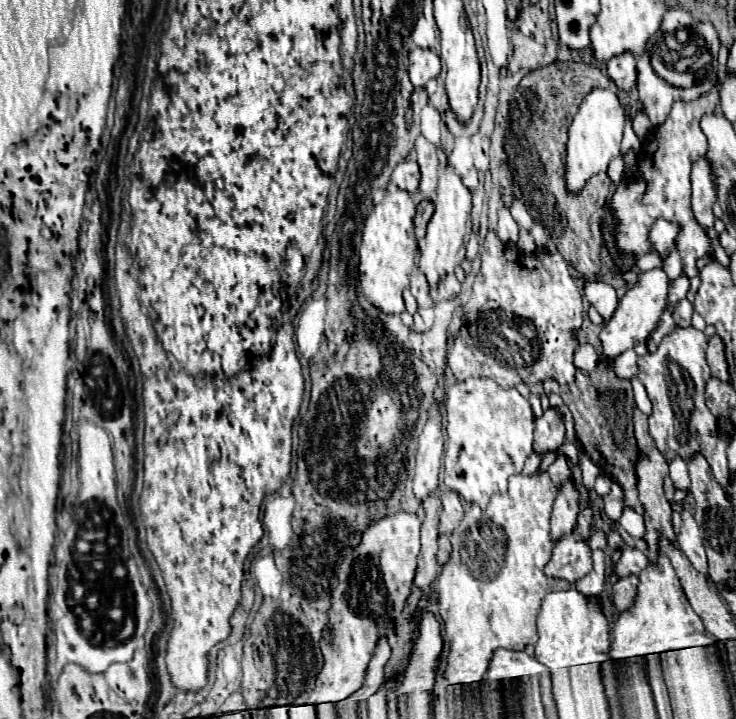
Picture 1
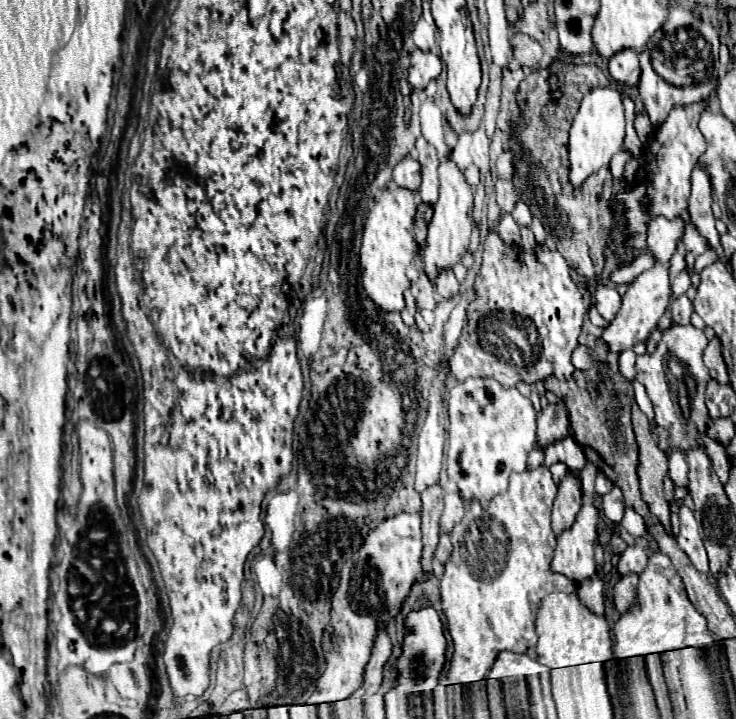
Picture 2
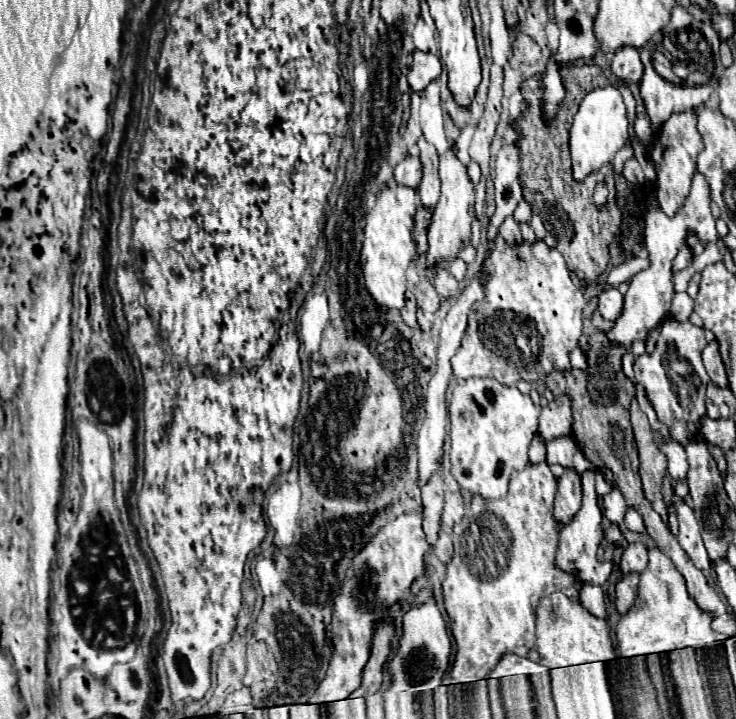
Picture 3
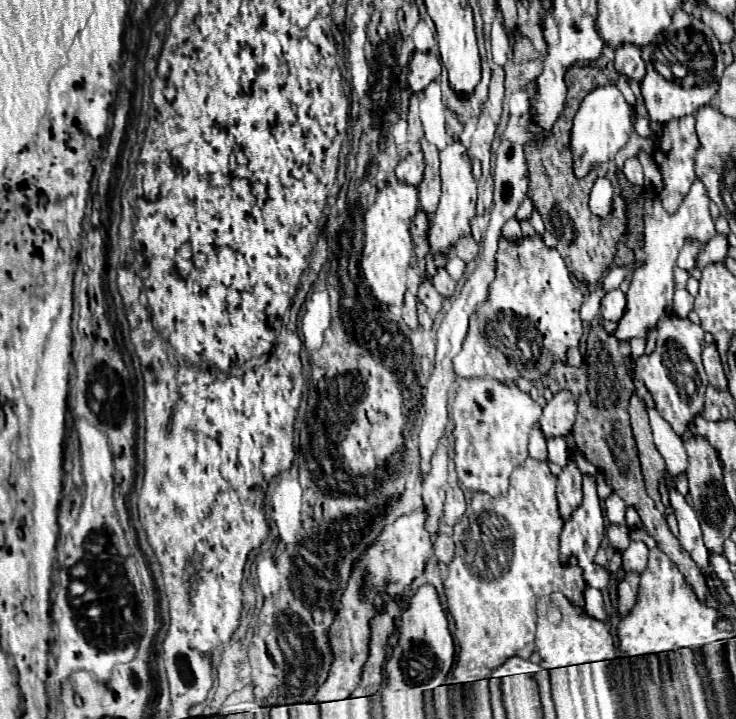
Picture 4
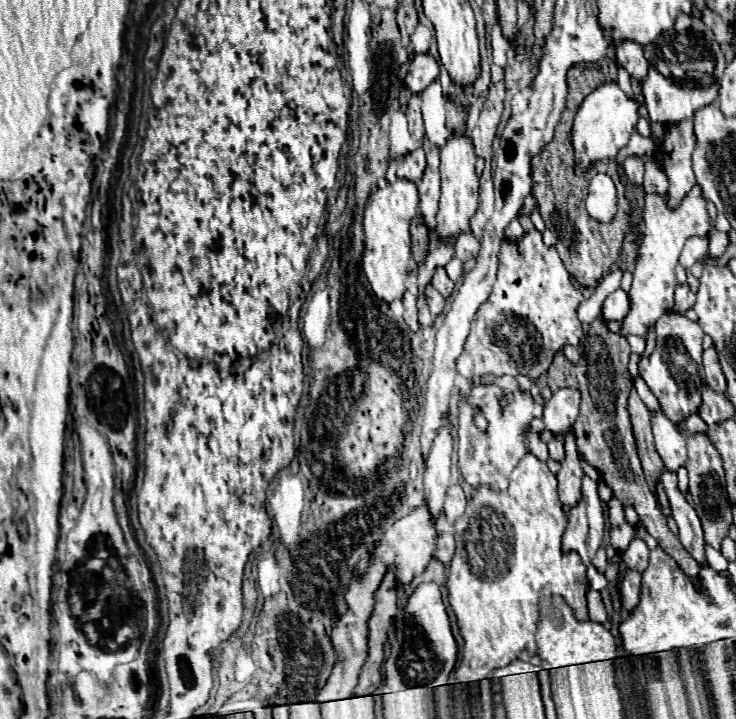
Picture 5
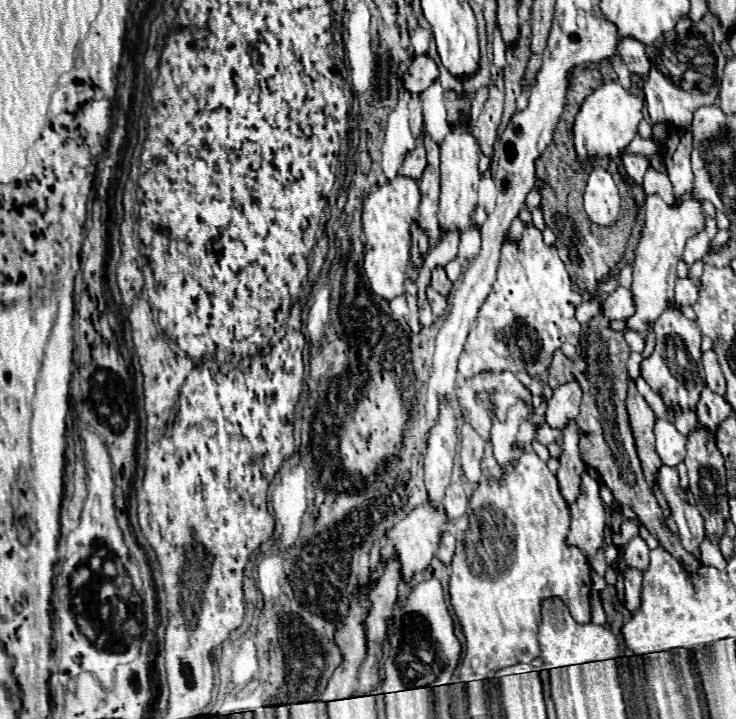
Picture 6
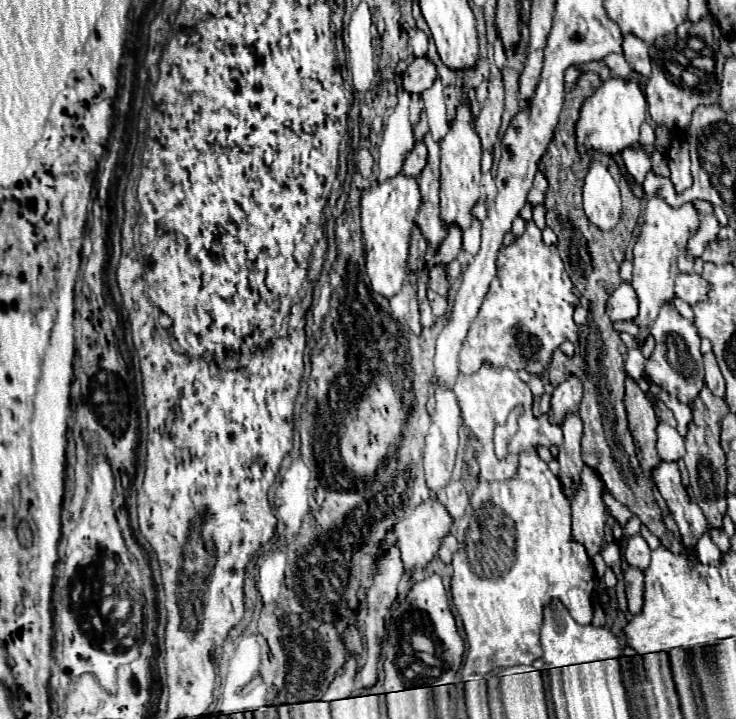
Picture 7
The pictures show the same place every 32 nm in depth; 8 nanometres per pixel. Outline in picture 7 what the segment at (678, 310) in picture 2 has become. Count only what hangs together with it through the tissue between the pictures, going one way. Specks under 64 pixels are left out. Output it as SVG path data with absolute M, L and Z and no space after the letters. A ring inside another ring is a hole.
M678 274L676 278L676 298L694 306L704 300L704 292L708 292L708 284L704 284L702 276L696 274Z

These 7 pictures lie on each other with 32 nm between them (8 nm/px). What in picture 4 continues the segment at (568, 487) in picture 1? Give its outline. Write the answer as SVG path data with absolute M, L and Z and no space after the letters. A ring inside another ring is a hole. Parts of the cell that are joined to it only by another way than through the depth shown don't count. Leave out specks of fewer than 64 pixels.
M568 462L558 476L558 512L564 520L582 504L582 474L574 462Z

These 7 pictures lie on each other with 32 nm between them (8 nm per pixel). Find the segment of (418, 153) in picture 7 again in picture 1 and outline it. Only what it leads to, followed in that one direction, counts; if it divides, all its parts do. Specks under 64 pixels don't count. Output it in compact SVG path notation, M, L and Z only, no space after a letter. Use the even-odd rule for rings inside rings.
M412 160L400 162L392 172L392 182L400 190L406 190L408 194L416 194L418 184L420 184L420 168L418 168L418 164L412 162Z

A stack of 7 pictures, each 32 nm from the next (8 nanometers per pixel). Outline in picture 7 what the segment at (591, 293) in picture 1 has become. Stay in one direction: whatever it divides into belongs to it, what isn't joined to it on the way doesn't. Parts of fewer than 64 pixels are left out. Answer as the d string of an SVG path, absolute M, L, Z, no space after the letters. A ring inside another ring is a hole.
M620 284L606 302L606 314L610 316L612 322L618 322L618 320L632 320L636 312L638 304L634 288L630 284Z

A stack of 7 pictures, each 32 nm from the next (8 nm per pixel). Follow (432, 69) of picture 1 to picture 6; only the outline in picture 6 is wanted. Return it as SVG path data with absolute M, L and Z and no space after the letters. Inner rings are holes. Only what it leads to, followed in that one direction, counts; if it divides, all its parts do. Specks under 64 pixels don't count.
M416 56L404 76L404 86L412 94L424 92L438 78L438 66L430 56Z

